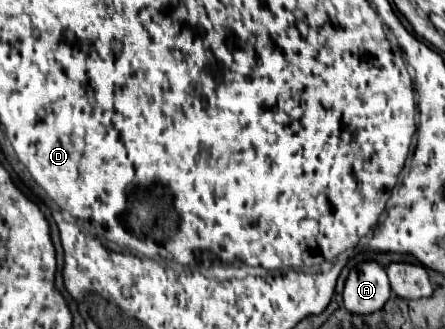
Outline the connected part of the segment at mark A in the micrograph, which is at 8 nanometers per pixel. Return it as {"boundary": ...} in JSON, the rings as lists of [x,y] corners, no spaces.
{"boundary":[[[362,261],[348,273],[344,285],[344,307],[350,313],[372,313],[384,307],[392,289],[386,275],[386,269],[374,261]]]}

